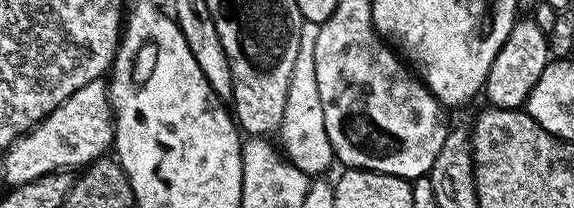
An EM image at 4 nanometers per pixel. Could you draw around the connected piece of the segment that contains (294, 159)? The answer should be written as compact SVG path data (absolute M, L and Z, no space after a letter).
M304 20L301 26L301 46L297 50L297 62L293 62L293 78L289 80L289 94L285 98L285 114L283 125L278 130L278 139L283 139L281 152L284 157L309 178L324 175L330 164L334 163L335 151L329 142L329 134L325 131L325 110L321 110L321 93L317 90L317 62L313 62L313 46L317 46L319 25Z

